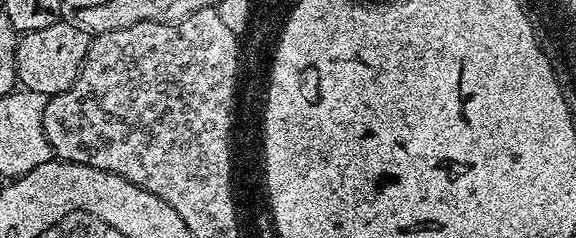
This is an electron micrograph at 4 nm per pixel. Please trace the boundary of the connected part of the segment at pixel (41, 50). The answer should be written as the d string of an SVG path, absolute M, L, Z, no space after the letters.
M60 22L48 26L46 30L22 33L17 46L18 83L28 92L36 92L48 98L69 90L69 86L73 86L83 71L92 39L92 33L79 28L74 22Z

